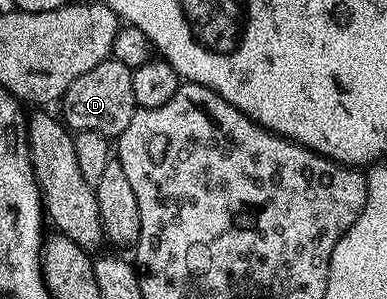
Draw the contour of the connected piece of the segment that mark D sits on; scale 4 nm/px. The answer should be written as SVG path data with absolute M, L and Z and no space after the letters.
M105 58L100 64L96 64L96 68L84 72L80 80L72 80L68 92L60 99L61 121L74 132L100 132L111 140L117 139L124 132L124 128L128 128L128 120L132 120L136 109L132 96L133 75L133 70L129 70L116 59Z

